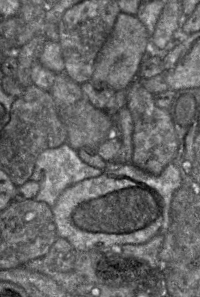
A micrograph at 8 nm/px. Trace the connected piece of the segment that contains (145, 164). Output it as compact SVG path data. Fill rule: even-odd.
M139 78L126 90L126 107L134 125L131 163L152 175L160 175L169 163L174 162L178 151L178 139L171 115L168 109L156 105L154 94L144 88Z

